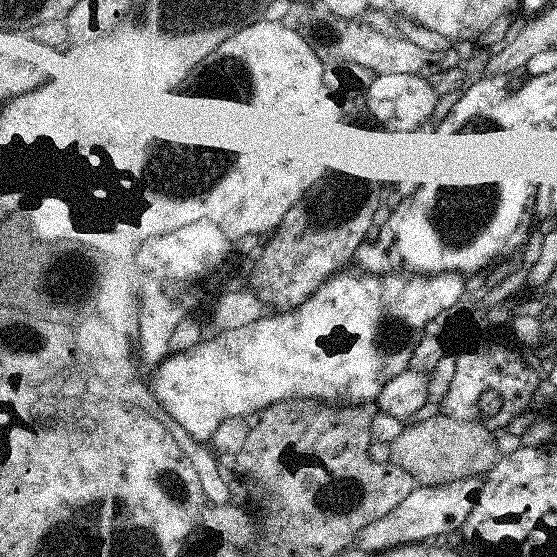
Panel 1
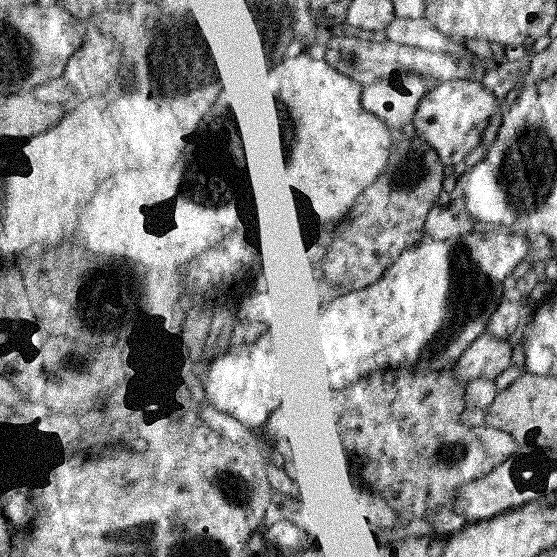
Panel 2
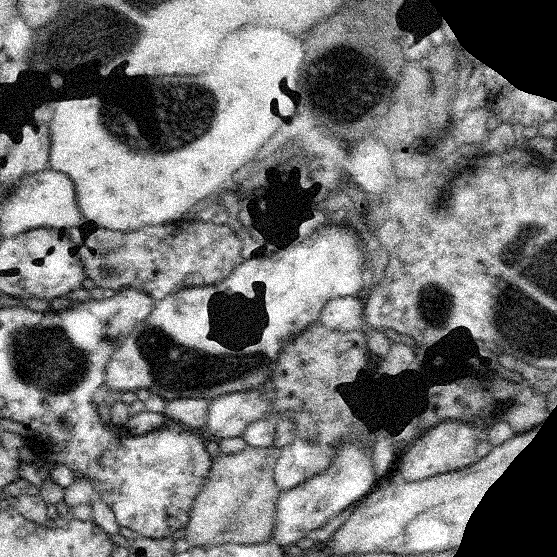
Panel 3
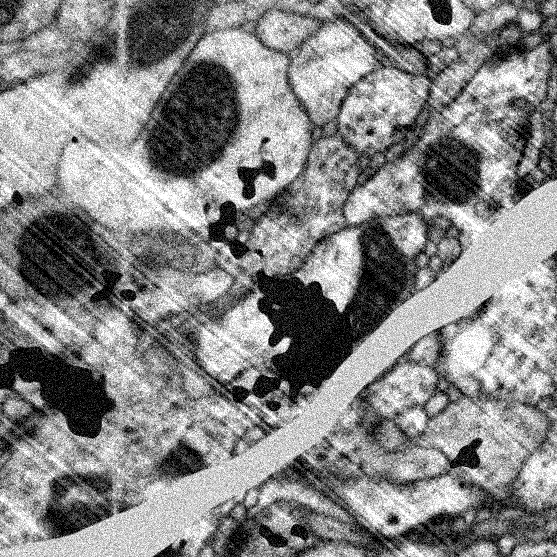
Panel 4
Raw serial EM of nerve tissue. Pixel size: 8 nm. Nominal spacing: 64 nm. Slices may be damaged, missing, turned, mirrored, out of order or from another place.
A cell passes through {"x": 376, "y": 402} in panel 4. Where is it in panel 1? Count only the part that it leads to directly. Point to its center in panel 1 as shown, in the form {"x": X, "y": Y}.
{"x": 405, "y": 395}

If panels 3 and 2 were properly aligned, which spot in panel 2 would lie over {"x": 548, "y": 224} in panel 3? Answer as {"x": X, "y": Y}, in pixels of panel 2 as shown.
{"x": 89, "y": 553}

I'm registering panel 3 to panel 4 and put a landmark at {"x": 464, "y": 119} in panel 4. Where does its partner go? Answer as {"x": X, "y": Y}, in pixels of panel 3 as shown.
{"x": 2, "y": 344}

